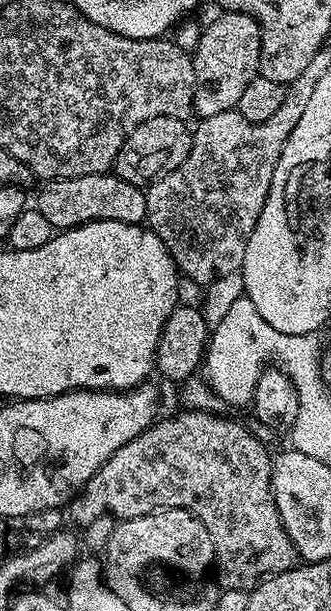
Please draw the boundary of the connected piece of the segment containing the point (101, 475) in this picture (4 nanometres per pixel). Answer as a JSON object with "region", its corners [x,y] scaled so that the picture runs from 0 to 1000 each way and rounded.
{"region":[[[583,668],[553,669],[553,678],[526,678],[517,684],[492,682],[486,687],[468,689],[462,697],[444,700],[435,707],[423,707],[423,714],[411,714],[399,720],[387,720],[387,727],[375,727],[317,759],[293,769],[248,794],[248,800],[211,817],[205,823],[205,848],[221,859],[251,864],[275,858],[278,851],[317,841],[341,843],[347,849],[378,851],[402,848],[420,841],[471,841],[483,835],[562,835],[574,841],[586,841],[616,858],[616,864],[628,864],[628,877],[640,877],[640,890],[647,892],[647,917],[653,921],[653,953],[662,961],[689,966],[743,966],[792,951],[795,946],[843,939],[861,933],[876,933],[894,925],[894,908],[888,905],[888,892],[870,877],[870,871],[858,864],[858,858],[846,851],[846,838],[834,838],[834,825],[822,812],[822,799],[816,797],[816,758],[822,755],[819,738],[804,738],[798,732],[779,725],[779,717],[743,697],[728,697],[719,691],[704,691],[695,684],[668,684],[659,674],[628,671],[589,671]]]}

